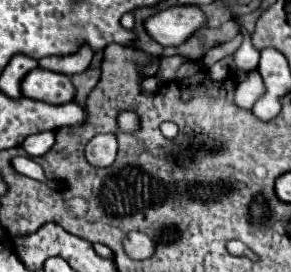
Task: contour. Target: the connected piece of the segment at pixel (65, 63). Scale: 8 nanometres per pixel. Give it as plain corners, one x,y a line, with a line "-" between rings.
83,43
71,55
65,55
65,57
51,55
45,59
39,59
39,67
55,71
55,73
63,73
63,75
75,75
75,73
85,71
91,65
91,59
93,59
93,49
87,43

